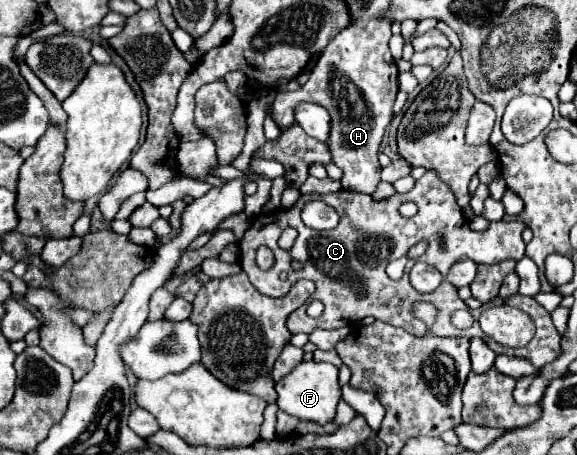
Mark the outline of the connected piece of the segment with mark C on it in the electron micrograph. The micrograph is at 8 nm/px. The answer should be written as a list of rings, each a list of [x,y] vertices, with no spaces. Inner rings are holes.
[[[425,172],[415,188],[407,194],[395,194],[389,200],[383,202],[373,202],[371,196],[365,194],[357,194],[357,192],[347,192],[347,190],[337,190],[331,194],[301,194],[301,198],[291,206],[291,208],[277,208],[275,212],[271,212],[269,216],[257,216],[255,220],[251,220],[251,228],[245,230],[245,236],[239,240],[239,262],[245,270],[245,274],[249,276],[251,284],[265,296],[285,296],[291,288],[291,284],[295,284],[299,278],[309,278],[315,282],[317,290],[311,296],[311,300],[321,300],[325,310],[321,318],[309,318],[305,314],[307,306],[299,306],[299,310],[295,310],[291,314],[291,318],[287,318],[287,328],[291,334],[297,332],[305,332],[311,334],[315,328],[341,328],[343,322],[359,322],[365,316],[373,316],[377,320],[389,322],[393,326],[401,326],[407,332],[415,334],[415,336],[423,336],[427,332],[427,326],[423,322],[419,322],[417,318],[411,316],[411,304],[417,300],[429,300],[437,306],[439,316],[435,322],[435,336],[469,336],[469,338],[483,338],[483,330],[477,324],[479,318],[479,310],[475,310],[473,318],[473,326],[467,328],[465,332],[459,332],[453,324],[451,324],[451,314],[459,308],[465,308],[463,300],[457,296],[457,288],[453,284],[449,284],[447,280],[443,280],[439,284],[437,290],[433,290],[431,294],[421,294],[417,292],[411,284],[409,284],[409,268],[415,260],[407,260],[405,266],[405,274],[399,280],[391,280],[385,272],[387,264],[391,260],[403,258],[407,256],[409,248],[419,244],[421,240],[427,240],[427,252],[423,256],[419,256],[417,260],[421,262],[431,262],[443,276],[447,276],[449,268],[463,256],[471,256],[475,262],[487,262],[487,264],[497,264],[501,260],[521,260],[523,258],[523,240],[521,240],[521,232],[527,228],[527,224],[521,222],[491,222],[487,230],[477,232],[469,228],[469,222],[465,220],[461,206],[457,204],[457,198],[453,196],[453,192],[449,192],[449,186],[435,174],[435,172]],[[307,200],[323,200],[327,204],[331,204],[335,208],[335,212],[341,216],[339,218],[339,226],[333,230],[311,230],[309,226],[303,224],[301,220],[301,208]],[[415,200],[415,204],[419,206],[419,212],[411,218],[405,218],[399,214],[399,206],[403,202]],[[293,226],[297,228],[299,236],[293,244],[291,250],[283,250],[277,240],[283,232],[283,228]],[[439,236],[443,236],[445,248],[439,248]],[[265,244],[273,250],[275,254],[275,264],[269,270],[261,270],[255,264],[255,250]],[[293,262],[301,262],[301,270],[295,270],[291,264]],[[359,290],[369,290],[367,298],[357,298]]]

